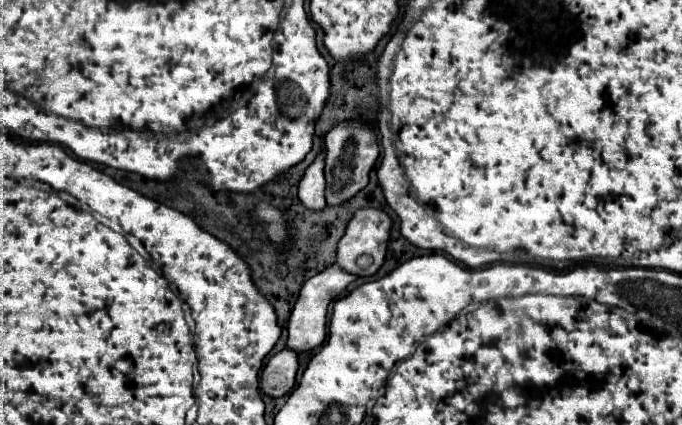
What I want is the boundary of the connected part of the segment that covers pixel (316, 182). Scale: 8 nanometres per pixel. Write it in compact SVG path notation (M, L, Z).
M321 151L317 155L317 159L307 167L301 183L299 183L299 199L305 207L309 209L323 209L327 203L325 203L325 173L323 173L323 167L325 167L325 151Z

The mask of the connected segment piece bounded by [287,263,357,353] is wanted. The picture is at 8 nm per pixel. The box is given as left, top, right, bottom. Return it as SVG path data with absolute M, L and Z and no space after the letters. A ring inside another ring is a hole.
M337 263L329 265L327 269L323 269L319 275L311 277L301 293L299 293L299 299L293 307L293 313L291 313L291 319L289 319L289 325L287 325L287 331L289 331L289 339L287 339L287 347L291 347L293 351L311 351L315 347L319 347L327 335L327 309L329 309L329 303L333 299L339 297L339 293L357 279L357 275L341 269Z

